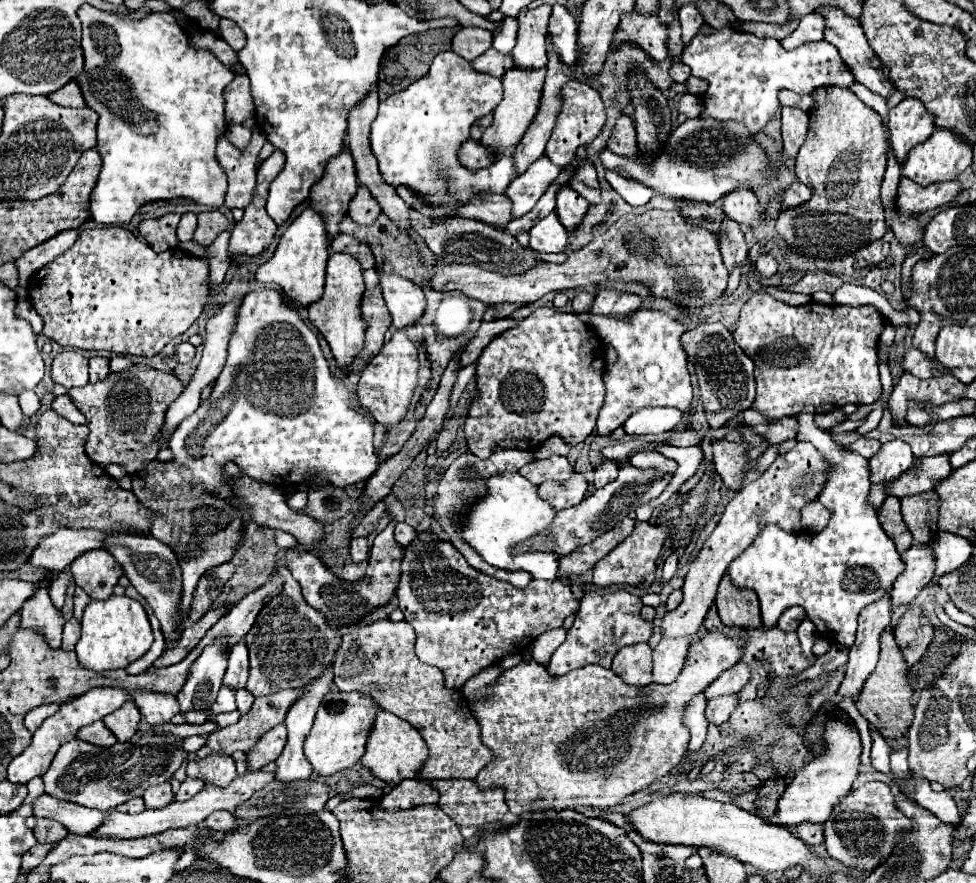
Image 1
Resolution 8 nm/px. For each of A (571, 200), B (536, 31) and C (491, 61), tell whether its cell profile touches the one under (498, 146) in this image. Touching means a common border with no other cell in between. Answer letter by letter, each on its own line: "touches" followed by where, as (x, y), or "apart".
A: apart
B: touches (527, 70)
C: touches (506, 71)

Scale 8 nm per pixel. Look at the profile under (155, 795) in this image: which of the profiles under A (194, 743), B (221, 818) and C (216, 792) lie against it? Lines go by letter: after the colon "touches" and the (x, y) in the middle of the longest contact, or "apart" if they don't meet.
A: apart
B: apart
C: touches (160, 807)

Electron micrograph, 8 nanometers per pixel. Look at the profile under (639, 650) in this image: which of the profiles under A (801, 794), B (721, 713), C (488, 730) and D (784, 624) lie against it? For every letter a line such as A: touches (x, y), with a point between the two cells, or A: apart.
A: apart
B: apart
C: touches (625, 681)
D: apart

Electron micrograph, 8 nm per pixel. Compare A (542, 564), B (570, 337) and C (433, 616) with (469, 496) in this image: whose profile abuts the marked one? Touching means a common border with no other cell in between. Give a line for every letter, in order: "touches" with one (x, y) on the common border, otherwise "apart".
A: touches (474, 547)
B: touches (490, 453)
C: touches (487, 573)

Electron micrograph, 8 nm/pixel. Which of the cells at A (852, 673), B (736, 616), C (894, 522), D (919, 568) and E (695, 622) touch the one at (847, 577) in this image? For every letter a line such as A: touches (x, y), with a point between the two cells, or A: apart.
A: touches (860, 611)
B: touches (753, 591)
C: touches (887, 534)
D: touches (901, 572)
E: touches (755, 538)

